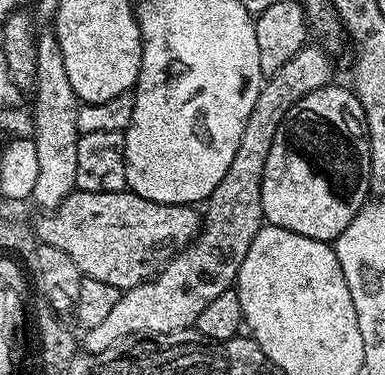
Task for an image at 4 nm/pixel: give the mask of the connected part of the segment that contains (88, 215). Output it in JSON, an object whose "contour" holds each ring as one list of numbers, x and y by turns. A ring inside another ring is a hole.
{"contour":[[75,189,62,201,57,212,48,214,44,226,34,226,34,234,45,245,54,246,66,252,79,268,81,275,102,280,111,287,118,287,122,292,140,286,147,281,151,270,150,256,154,250,168,242,186,244,193,240,203,227,203,215,195,205,162,205,148,201,136,193,123,190,118,193,92,193]]}

